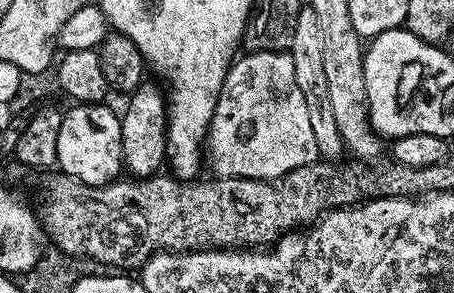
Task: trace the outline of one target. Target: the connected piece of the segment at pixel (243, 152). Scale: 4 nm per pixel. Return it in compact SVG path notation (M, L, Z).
M250 51L233 60L229 66L227 77L223 81L223 89L215 111L209 121L207 136L207 163L213 166L212 174L217 177L232 177L234 179L281 179L291 169L299 169L303 165L314 162L318 158L315 145L315 133L311 130L311 116L307 113L307 101L303 101L303 93L299 93L299 85L295 85L295 61L288 51Z

